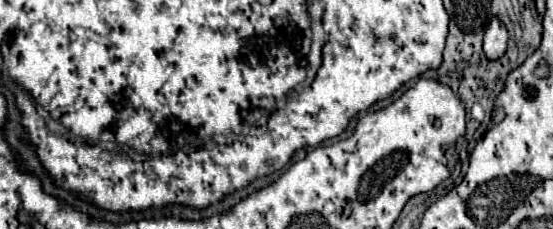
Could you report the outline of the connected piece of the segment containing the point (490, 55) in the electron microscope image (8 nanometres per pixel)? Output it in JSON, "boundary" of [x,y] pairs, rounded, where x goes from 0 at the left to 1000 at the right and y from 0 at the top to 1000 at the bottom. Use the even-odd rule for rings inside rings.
{"boundary":[[[902,83],[888,92],[888,109],[881,118],[881,144],[877,144],[877,179],[873,179],[877,249],[888,266],[910,249],[910,231],[917,223],[917,170],[920,170],[920,153],[917,153],[913,109]]]}

